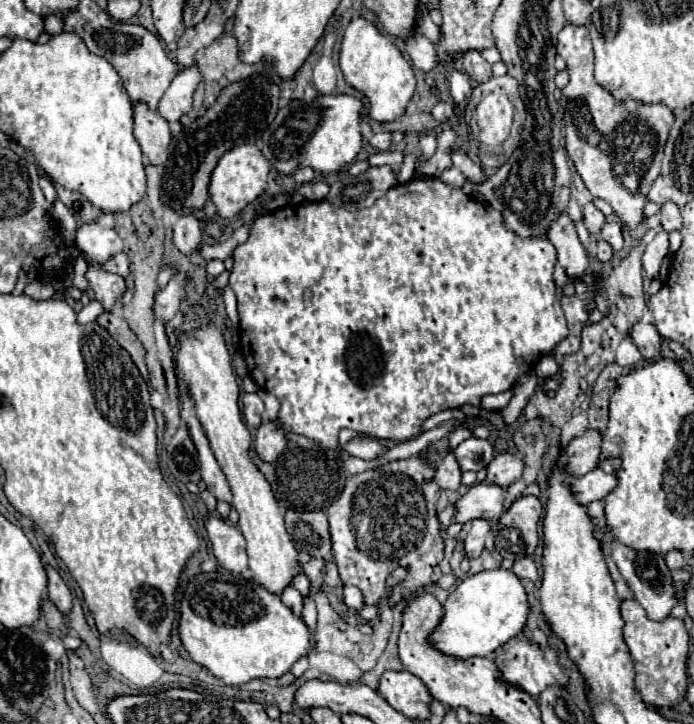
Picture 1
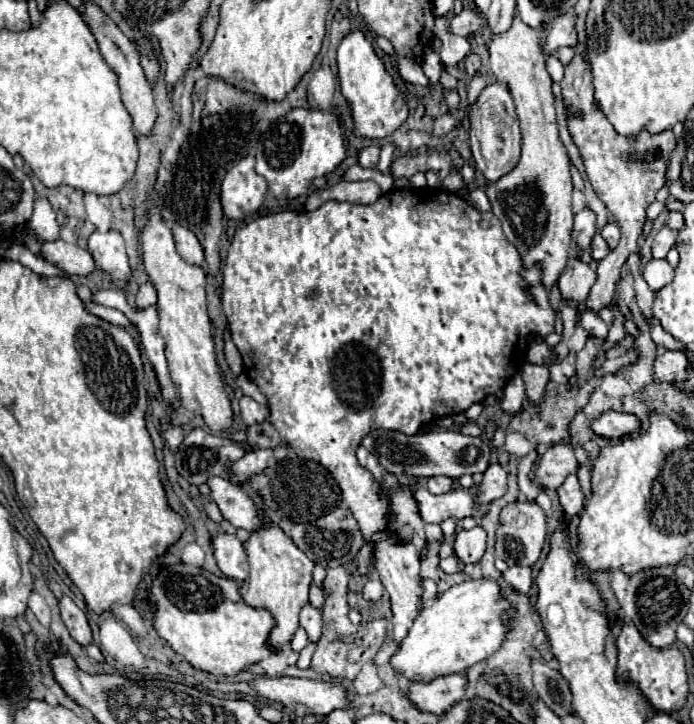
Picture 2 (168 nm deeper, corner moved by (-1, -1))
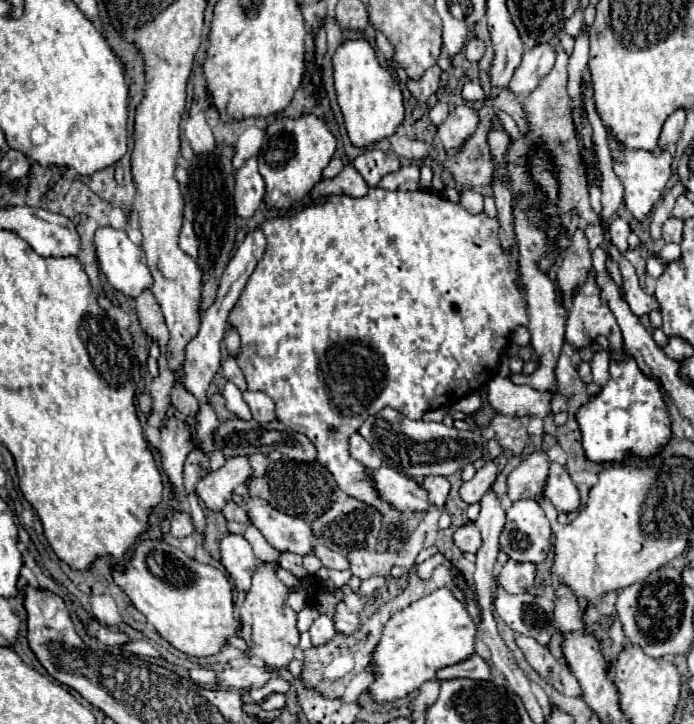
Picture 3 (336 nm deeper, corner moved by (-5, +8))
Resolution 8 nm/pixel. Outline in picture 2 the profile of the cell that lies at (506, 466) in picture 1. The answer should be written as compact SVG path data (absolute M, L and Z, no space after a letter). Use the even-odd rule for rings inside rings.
M491 464L485 474L483 474L483 480L479 484L479 490L477 490L477 504L481 504L483 508L493 502L495 498L503 496L507 490L507 472L501 464Z

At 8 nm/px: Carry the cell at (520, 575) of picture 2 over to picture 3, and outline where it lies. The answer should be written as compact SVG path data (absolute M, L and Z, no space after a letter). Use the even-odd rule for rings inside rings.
M509 559L499 573L499 583L509 593L527 593L529 587L533 585L533 579L535 579L535 565L517 563L513 559Z

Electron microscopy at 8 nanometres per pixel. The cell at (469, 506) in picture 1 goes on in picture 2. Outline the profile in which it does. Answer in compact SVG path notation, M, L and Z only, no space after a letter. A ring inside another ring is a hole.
M411 484L413 498L417 502L423 522L443 522L445 518L467 518L475 516L479 504L467 490L453 490L447 494L431 494L427 488Z

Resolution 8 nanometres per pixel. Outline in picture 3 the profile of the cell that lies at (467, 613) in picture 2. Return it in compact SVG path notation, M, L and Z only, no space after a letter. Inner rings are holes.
M441 587L431 595L415 601L407 609L395 613L385 625L383 637L373 651L377 663L377 679L369 687L377 703L393 701L413 693L425 681L431 681L443 667L461 663L475 653L477 625L465 601L459 601L449 589Z

